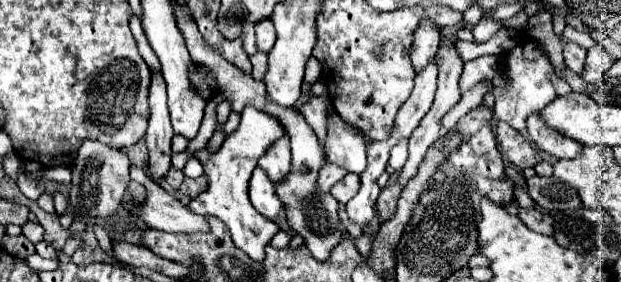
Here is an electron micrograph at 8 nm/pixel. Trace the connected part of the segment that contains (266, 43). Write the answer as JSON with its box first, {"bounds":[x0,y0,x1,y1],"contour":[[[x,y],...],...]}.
{"bounds":[256,19,274,53],"contour":[[[262,19],[256,23],[256,45],[258,45],[258,51],[264,51],[268,53],[274,45],[274,25],[270,23],[270,19]]]}

